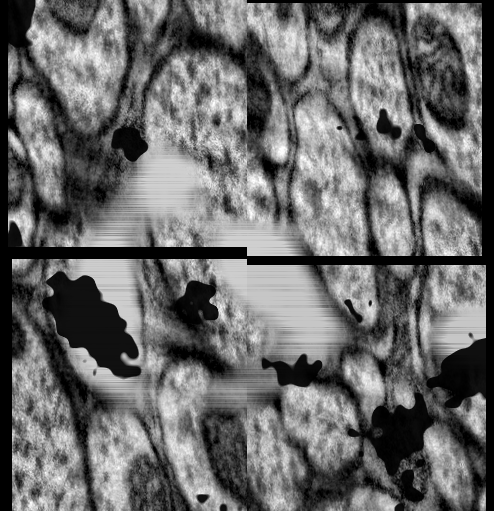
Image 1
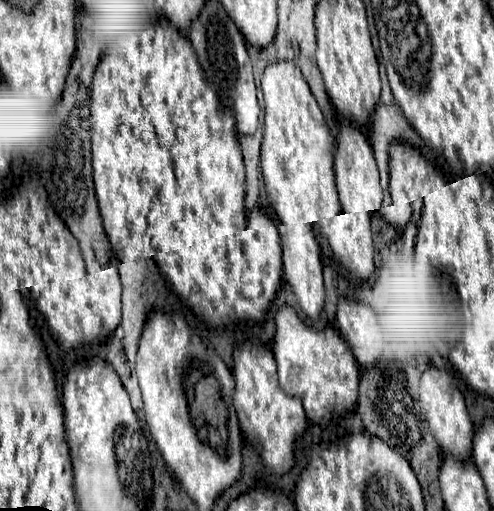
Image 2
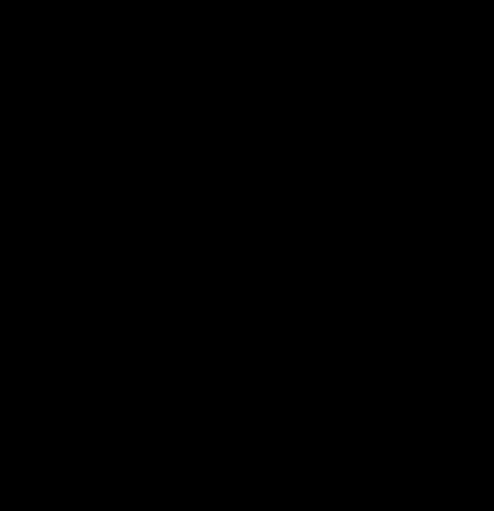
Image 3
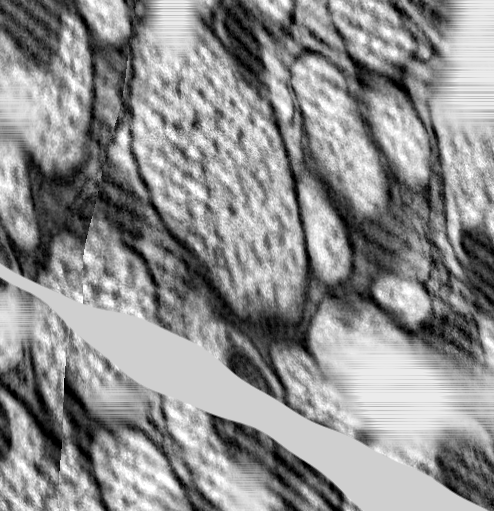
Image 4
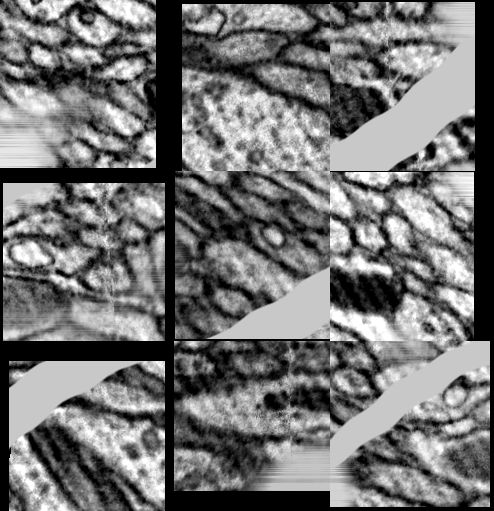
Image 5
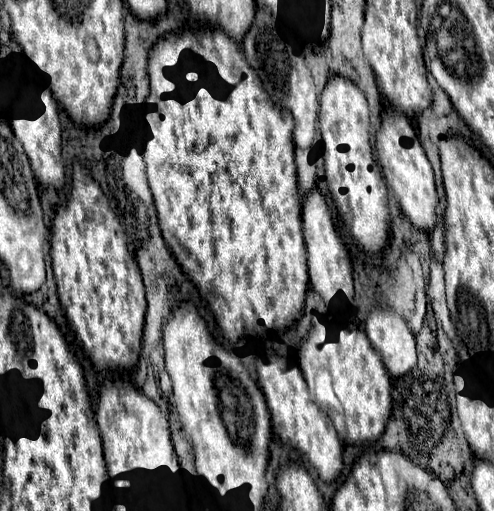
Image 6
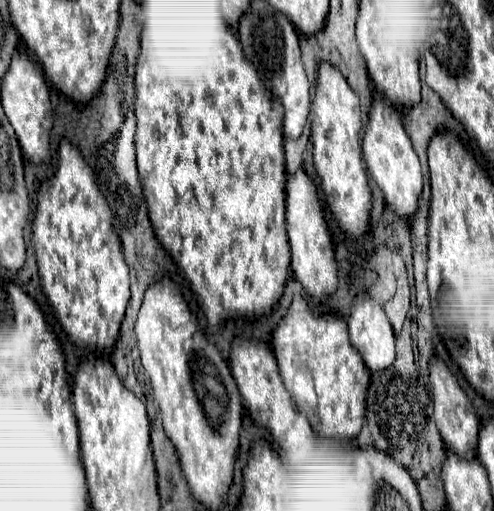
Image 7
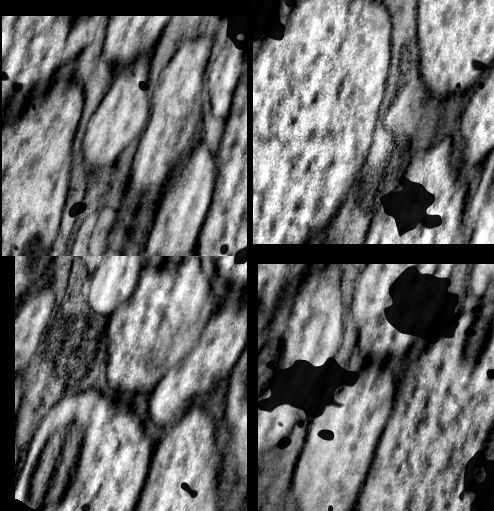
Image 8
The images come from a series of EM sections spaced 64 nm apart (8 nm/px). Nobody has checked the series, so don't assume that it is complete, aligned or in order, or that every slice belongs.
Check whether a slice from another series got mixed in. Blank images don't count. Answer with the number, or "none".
5

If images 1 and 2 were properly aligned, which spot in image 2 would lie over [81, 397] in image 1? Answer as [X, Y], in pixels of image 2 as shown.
[58, 357]

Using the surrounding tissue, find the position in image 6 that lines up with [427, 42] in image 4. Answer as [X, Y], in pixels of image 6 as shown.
[445, 99]

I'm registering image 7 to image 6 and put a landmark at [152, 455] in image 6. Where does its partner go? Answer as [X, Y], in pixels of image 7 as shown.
[125, 439]

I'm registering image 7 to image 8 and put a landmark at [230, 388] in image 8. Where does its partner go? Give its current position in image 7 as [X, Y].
[238, 416]

